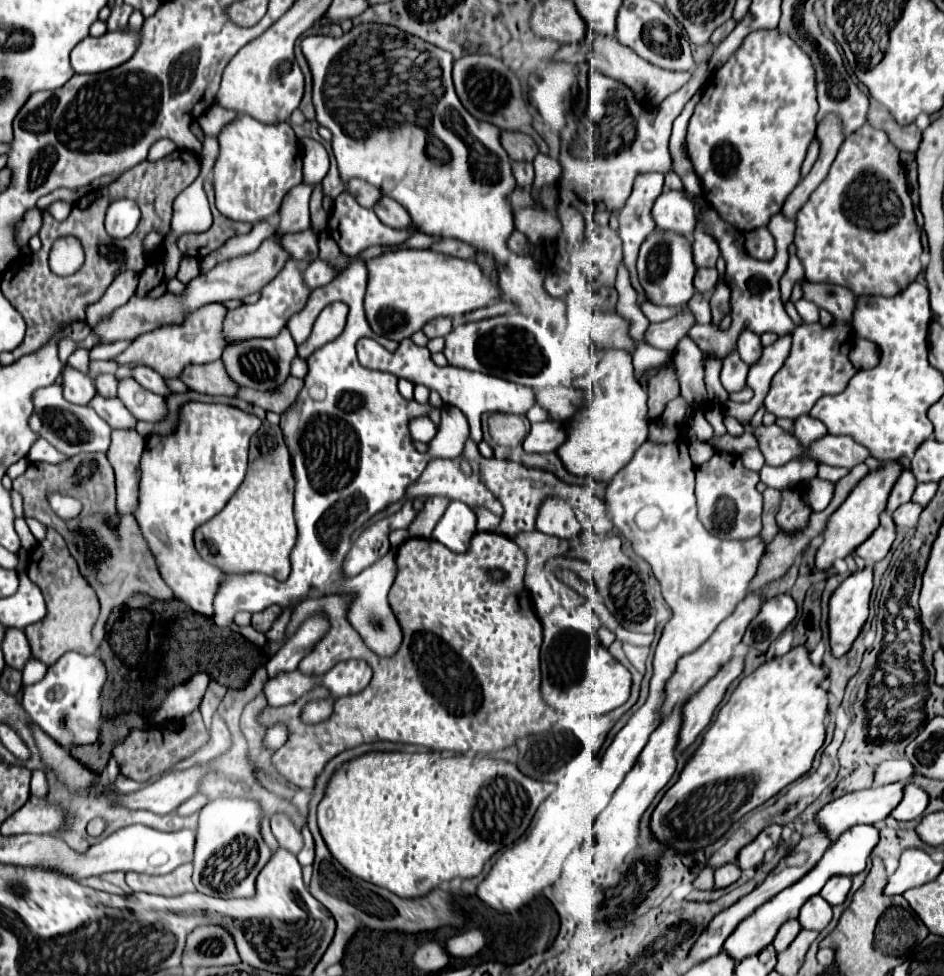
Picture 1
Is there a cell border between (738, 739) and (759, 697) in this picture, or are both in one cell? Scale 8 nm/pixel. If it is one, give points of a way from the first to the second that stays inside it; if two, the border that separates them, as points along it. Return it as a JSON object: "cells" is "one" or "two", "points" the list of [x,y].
{"cells":"one","points":[[743,718]]}

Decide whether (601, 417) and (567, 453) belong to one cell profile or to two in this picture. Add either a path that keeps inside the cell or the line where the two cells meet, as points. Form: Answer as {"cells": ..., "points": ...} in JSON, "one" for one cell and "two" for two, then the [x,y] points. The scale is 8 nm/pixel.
{"cells":"one","points":[[587,438]]}

